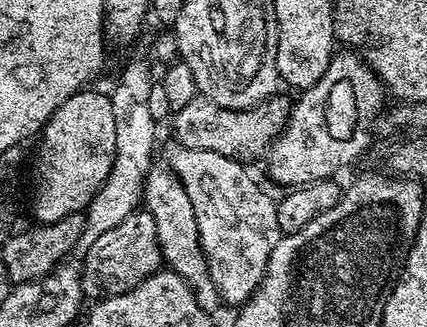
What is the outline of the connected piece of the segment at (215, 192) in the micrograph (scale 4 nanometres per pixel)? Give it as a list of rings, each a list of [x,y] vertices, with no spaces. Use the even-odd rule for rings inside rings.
[[[169,143],[164,149],[167,168],[182,183],[186,195],[190,195],[190,203],[194,207],[194,219],[198,219],[198,231],[202,251],[208,260],[208,270],[214,279],[214,287],[218,291],[221,302],[225,306],[239,307],[252,298],[257,287],[266,275],[266,263],[282,236],[278,227],[278,211],[276,201],[250,174],[245,166],[234,159],[226,159],[226,155],[218,155],[218,151],[202,151],[198,147],[186,147]]]

